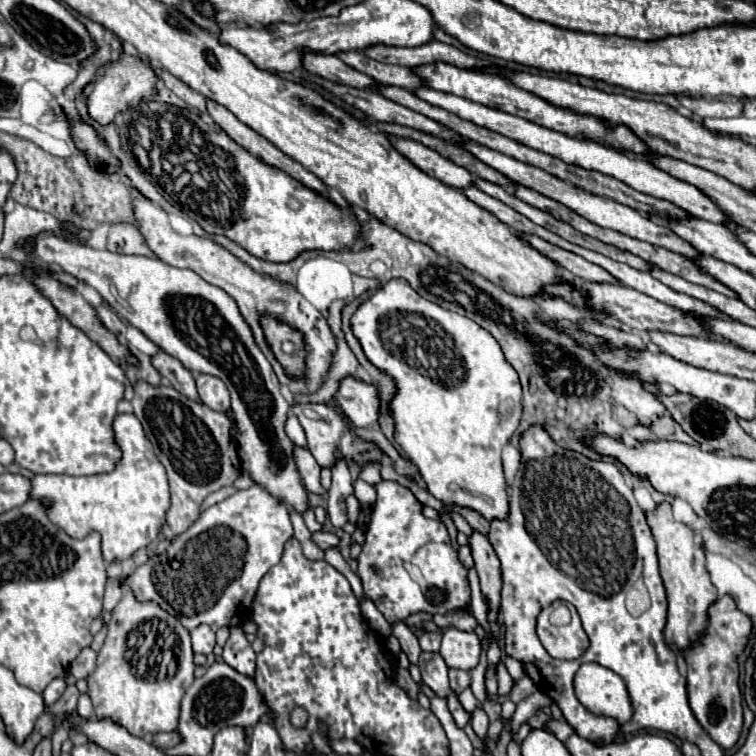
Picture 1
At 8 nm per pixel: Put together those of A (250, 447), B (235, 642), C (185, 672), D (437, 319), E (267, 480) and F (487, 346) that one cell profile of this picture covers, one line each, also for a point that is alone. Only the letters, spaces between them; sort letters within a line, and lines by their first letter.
A E
B
C
D F

